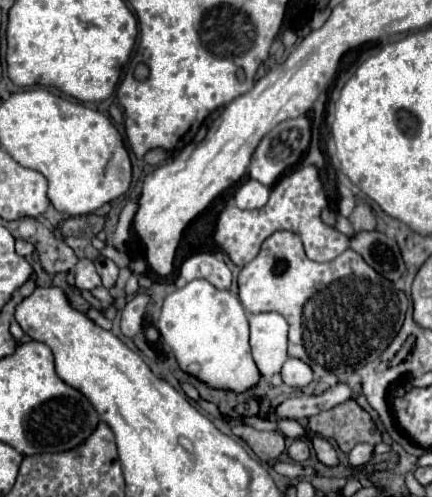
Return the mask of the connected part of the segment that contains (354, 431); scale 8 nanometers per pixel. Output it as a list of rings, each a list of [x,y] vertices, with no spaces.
[[[352,399],[326,413],[310,417],[310,431],[336,439],[344,453],[350,453],[352,447],[364,439],[376,439],[376,443],[382,441],[370,415]]]

